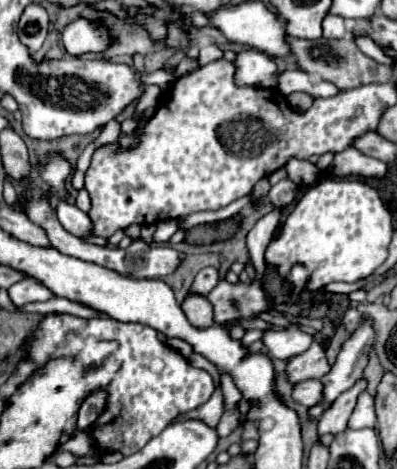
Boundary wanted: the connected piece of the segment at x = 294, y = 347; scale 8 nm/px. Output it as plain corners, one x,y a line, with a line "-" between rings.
291,327
287,331
265,331
263,343
269,349
269,355
275,359
291,359
301,353
305,353
311,347
311,335
299,331
297,327

